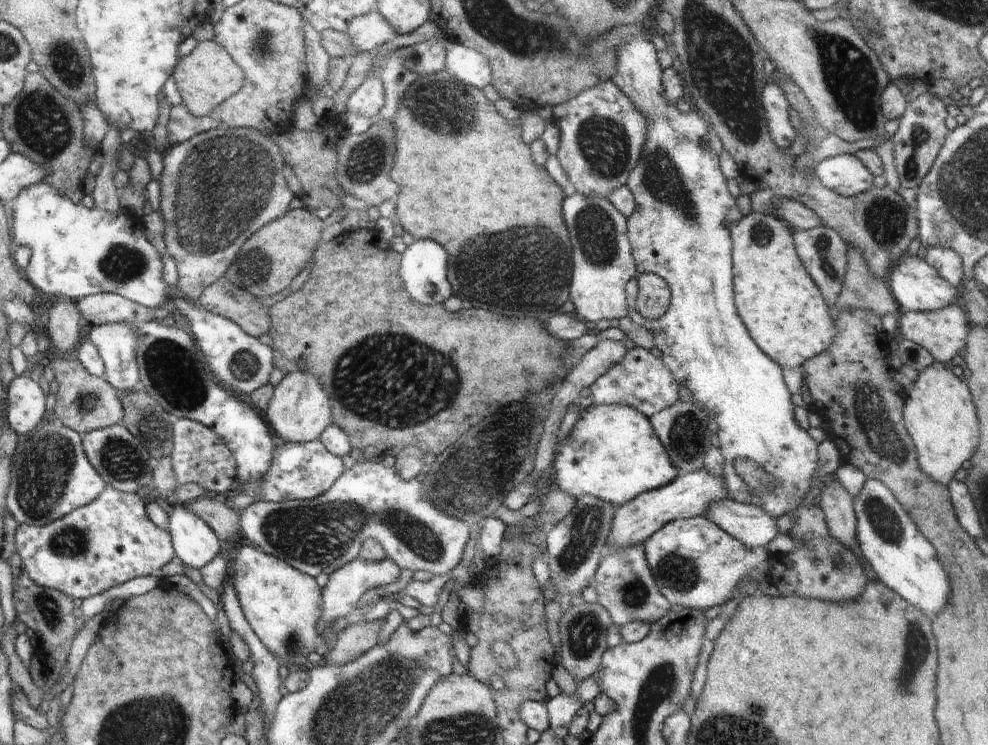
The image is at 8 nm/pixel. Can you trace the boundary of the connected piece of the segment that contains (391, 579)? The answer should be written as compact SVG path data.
M388 556L380 562L368 562L368 560L362 560L358 557L356 560L348 562L346 566L336 570L335 573L328 575L328 582L324 586L323 593L323 617L320 618L318 631L322 634L329 622L335 622L338 618L351 614L366 590L396 582L400 572L401 569Z

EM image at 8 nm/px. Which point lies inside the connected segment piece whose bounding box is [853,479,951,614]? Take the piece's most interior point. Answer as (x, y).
(900, 557)

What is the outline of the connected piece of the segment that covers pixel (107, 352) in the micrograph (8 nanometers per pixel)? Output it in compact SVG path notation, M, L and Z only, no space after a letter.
M116 322L89 327L85 336L94 343L106 364L105 380L117 391L135 391L139 385L139 367L135 347L139 328L131 323Z

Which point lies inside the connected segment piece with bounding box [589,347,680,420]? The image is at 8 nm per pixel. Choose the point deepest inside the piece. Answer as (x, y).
(640, 380)

